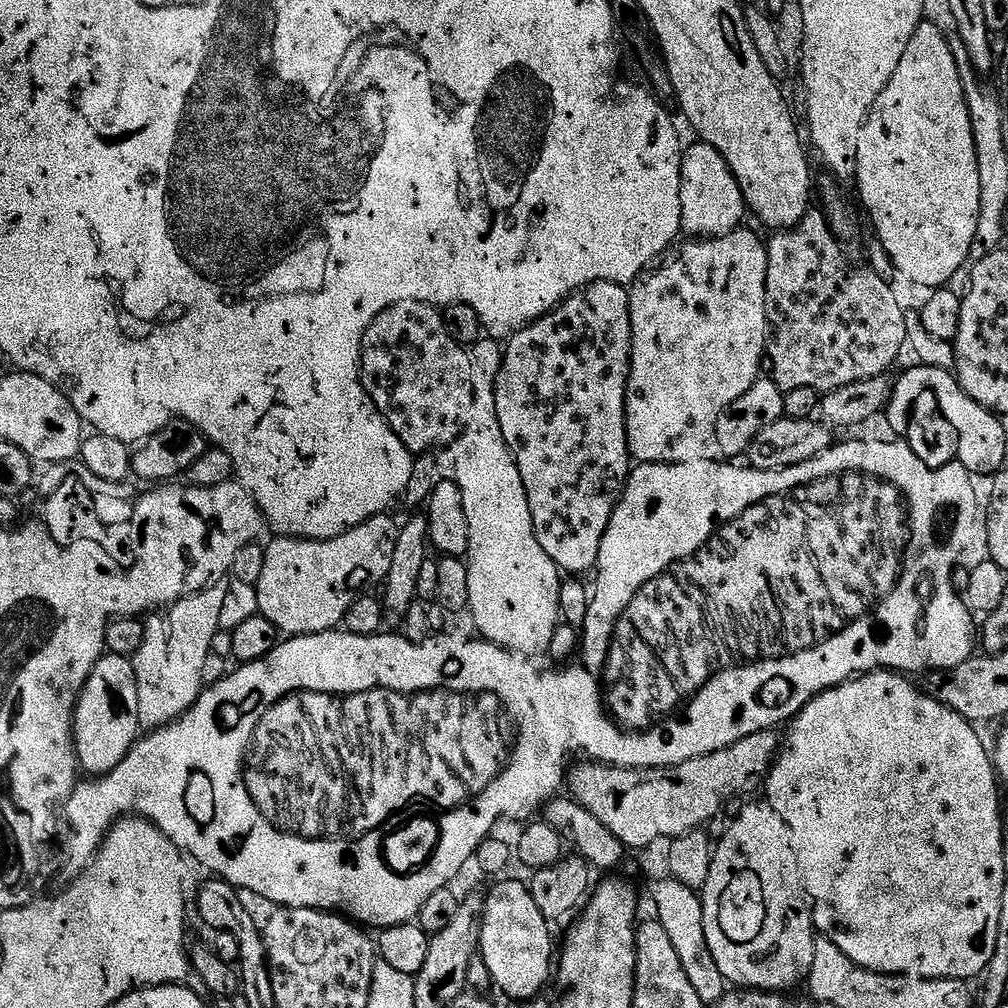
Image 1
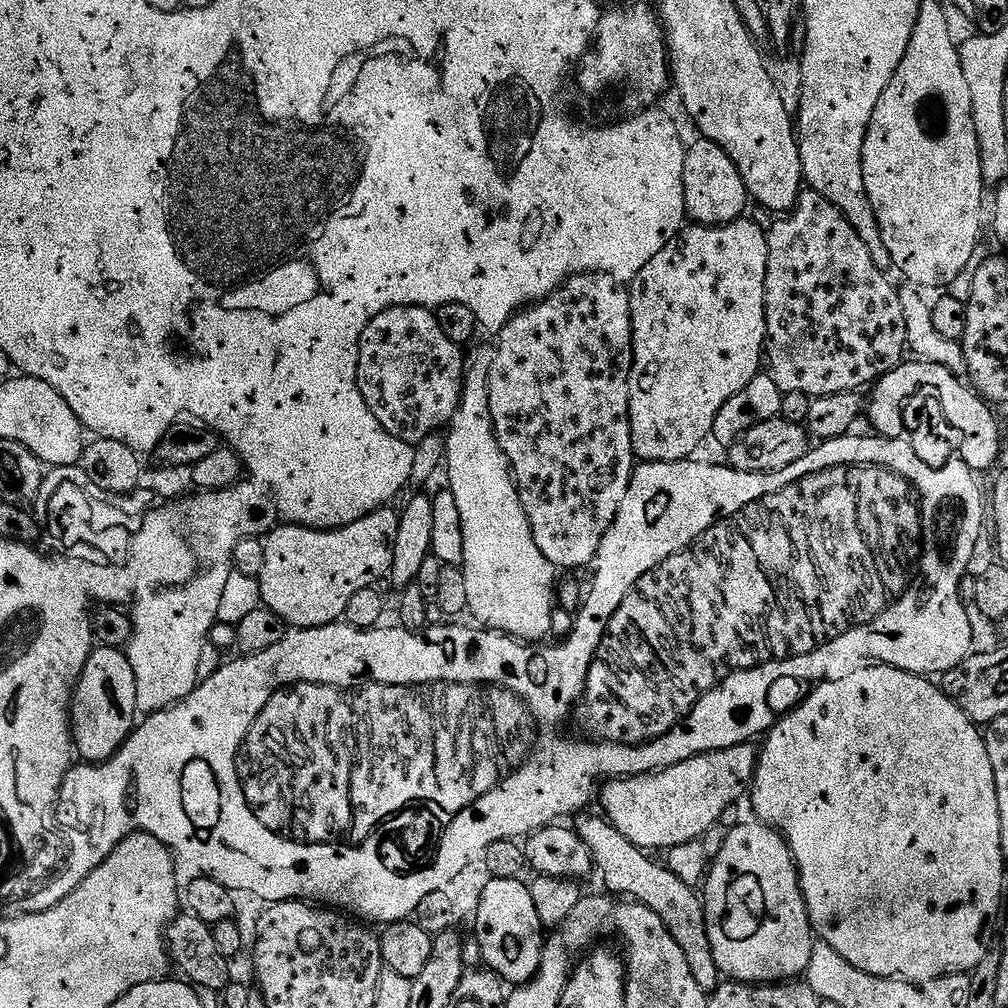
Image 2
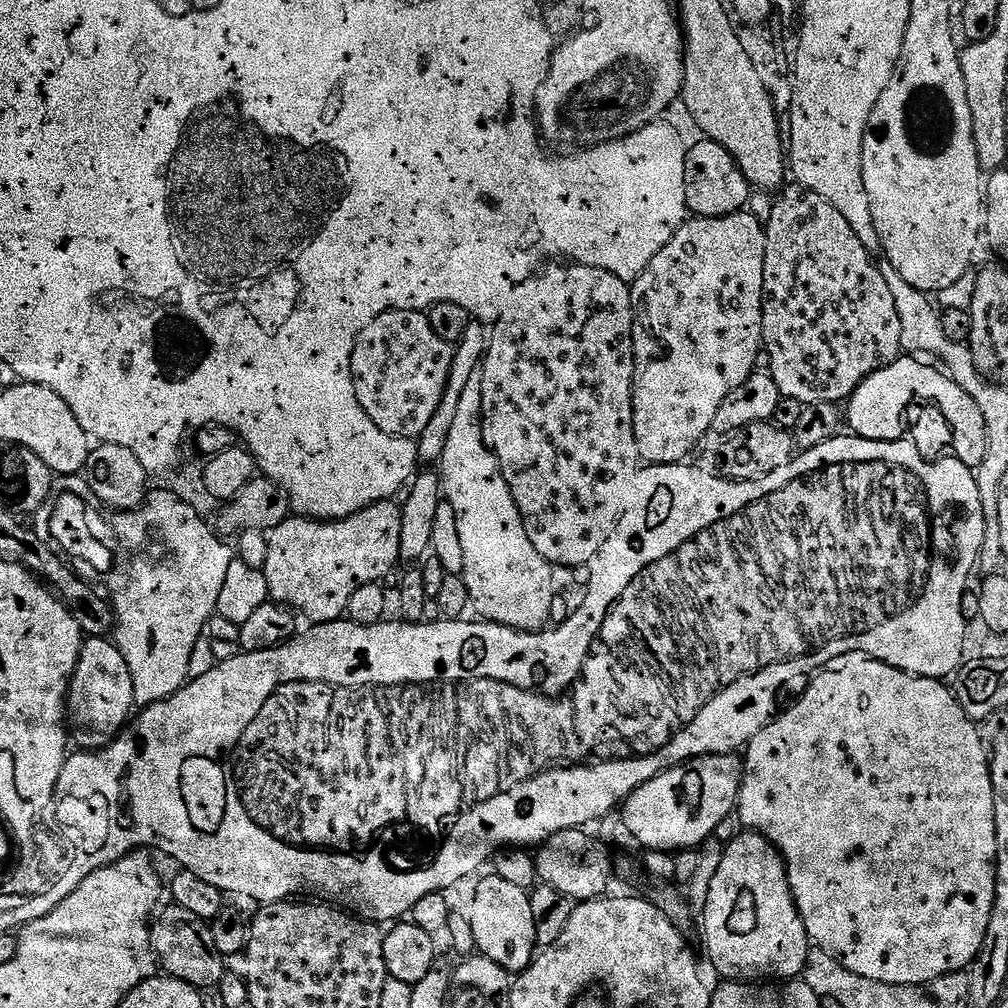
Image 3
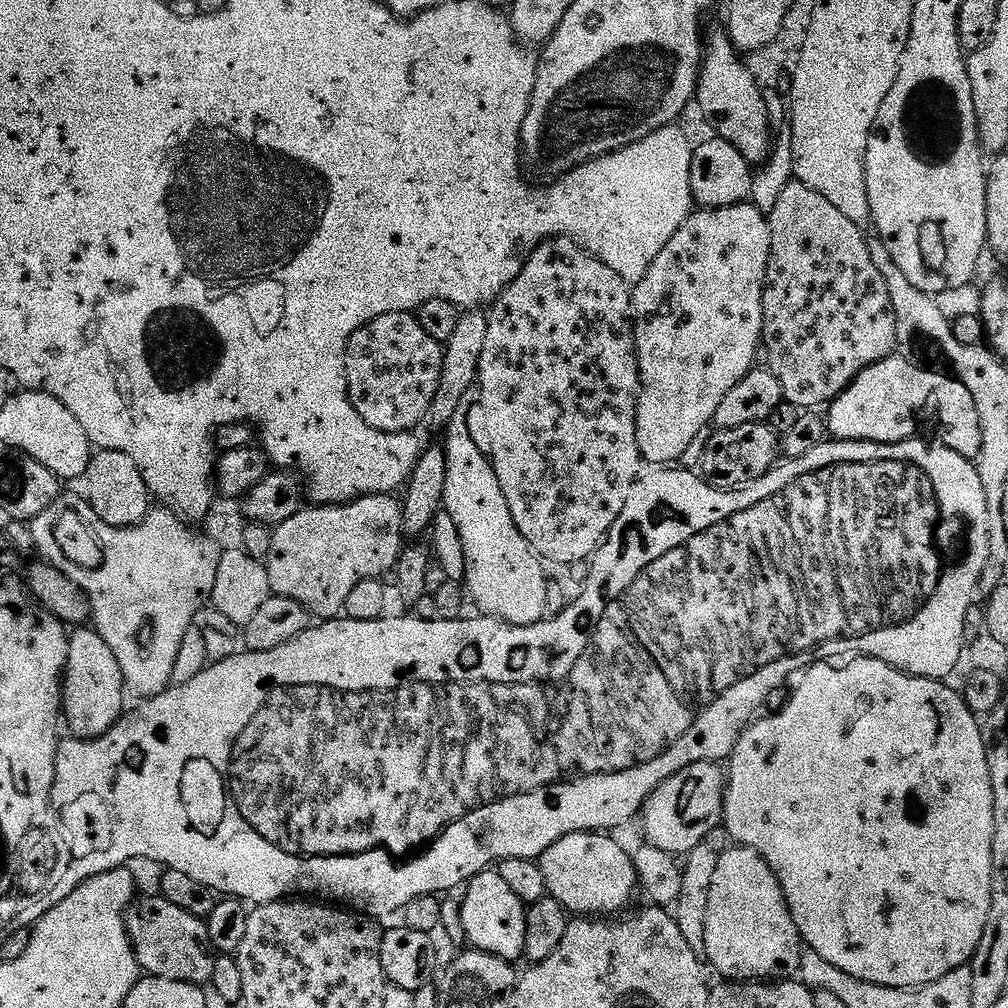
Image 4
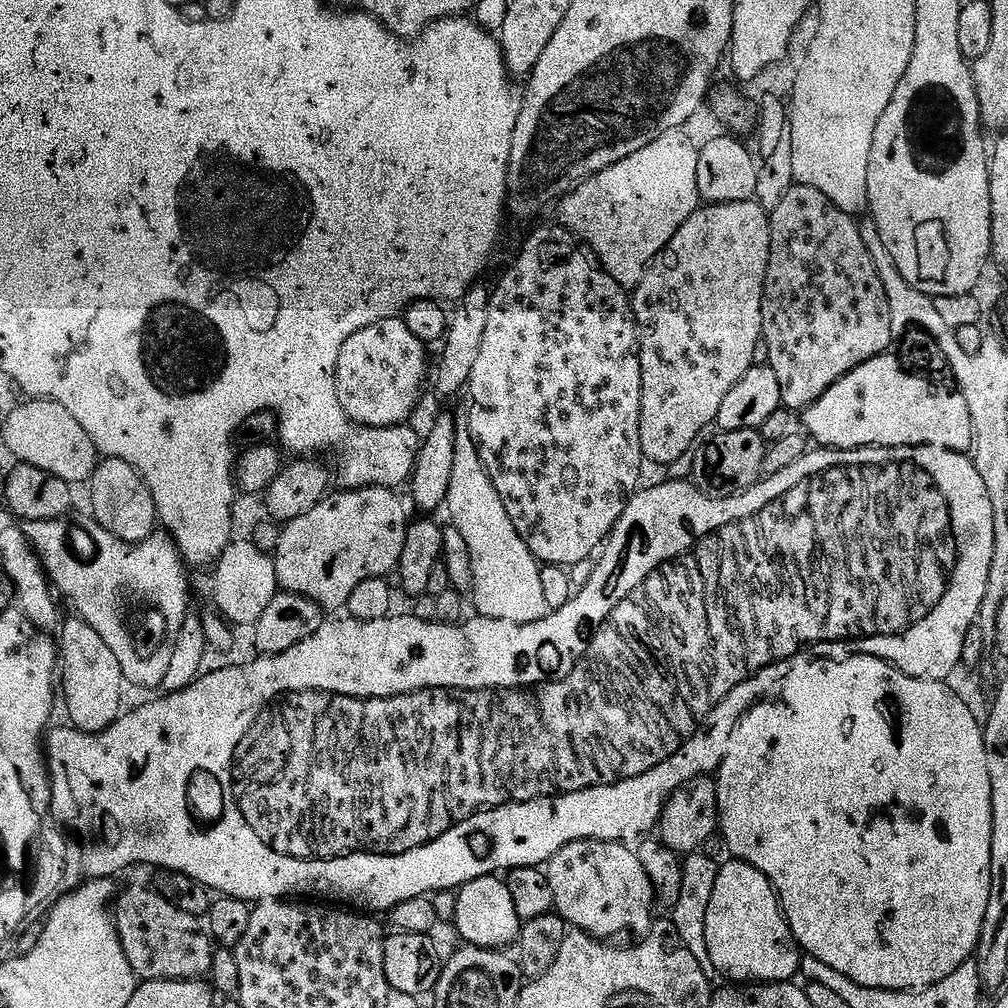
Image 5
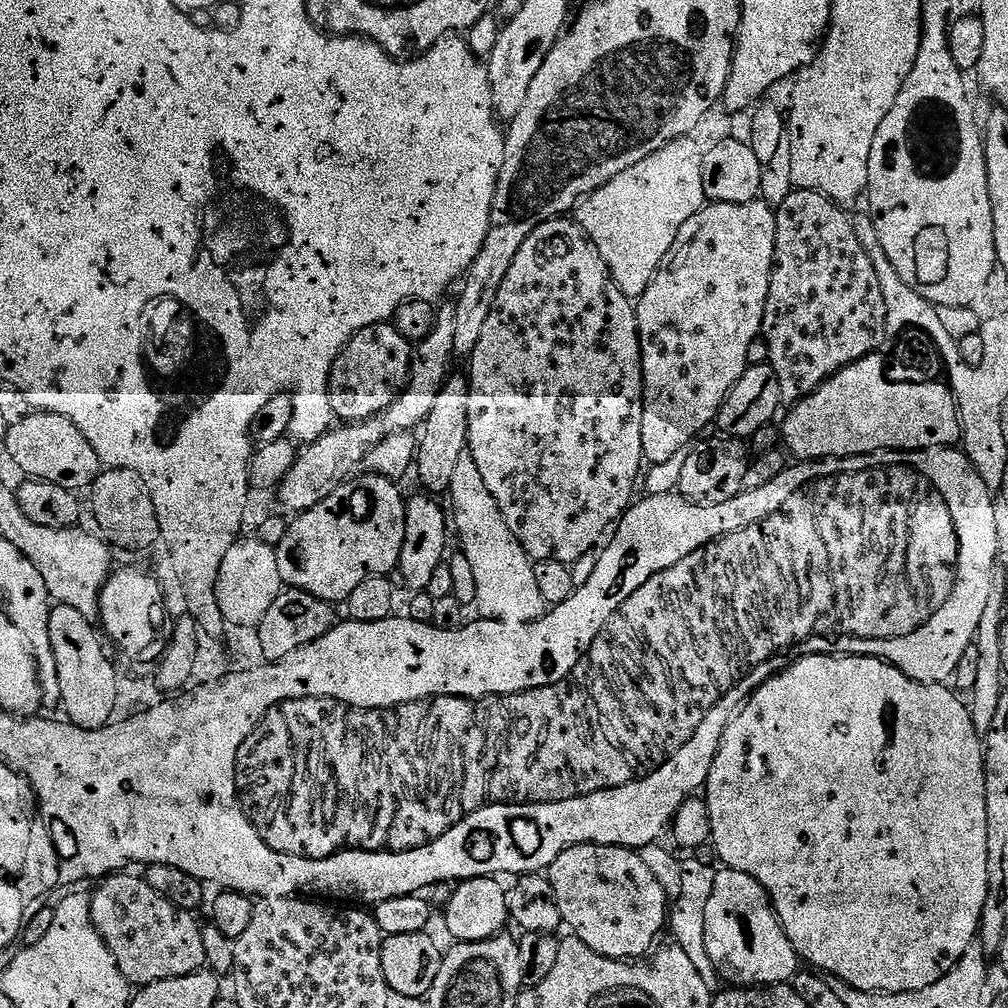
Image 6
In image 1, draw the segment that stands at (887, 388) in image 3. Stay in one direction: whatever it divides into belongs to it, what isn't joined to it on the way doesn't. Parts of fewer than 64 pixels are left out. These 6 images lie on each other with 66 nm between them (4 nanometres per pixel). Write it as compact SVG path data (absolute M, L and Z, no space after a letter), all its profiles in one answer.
M921 364L914 366L914 368L908 369L893 385L892 395L884 414L884 416L887 416L891 428L894 430L899 428L900 430L902 425L906 426L908 424L909 414L911 413L912 405L916 401L916 398L926 388L930 388L926 384L934 384L932 388L936 390L936 402L938 402L938 398L942 398L942 406L944 406L946 414L964 432L964 448L960 450L962 456L958 462L969 473L977 477L984 474L992 476L1001 471L1005 467L1004 460L1006 458L1006 430L1002 424L1004 422L995 413L986 411L984 407L978 406L961 389L959 382L957 382L955 375L951 371Z

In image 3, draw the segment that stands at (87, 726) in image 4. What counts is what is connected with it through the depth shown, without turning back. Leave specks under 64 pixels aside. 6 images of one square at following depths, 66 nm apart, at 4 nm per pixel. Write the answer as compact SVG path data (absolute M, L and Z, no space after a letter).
M108 638L85 639L76 663L76 672L68 685L66 716L70 721L71 739L75 743L77 740L79 747L84 750L107 748L125 731L133 715L132 708L136 707L134 682L120 649Z

